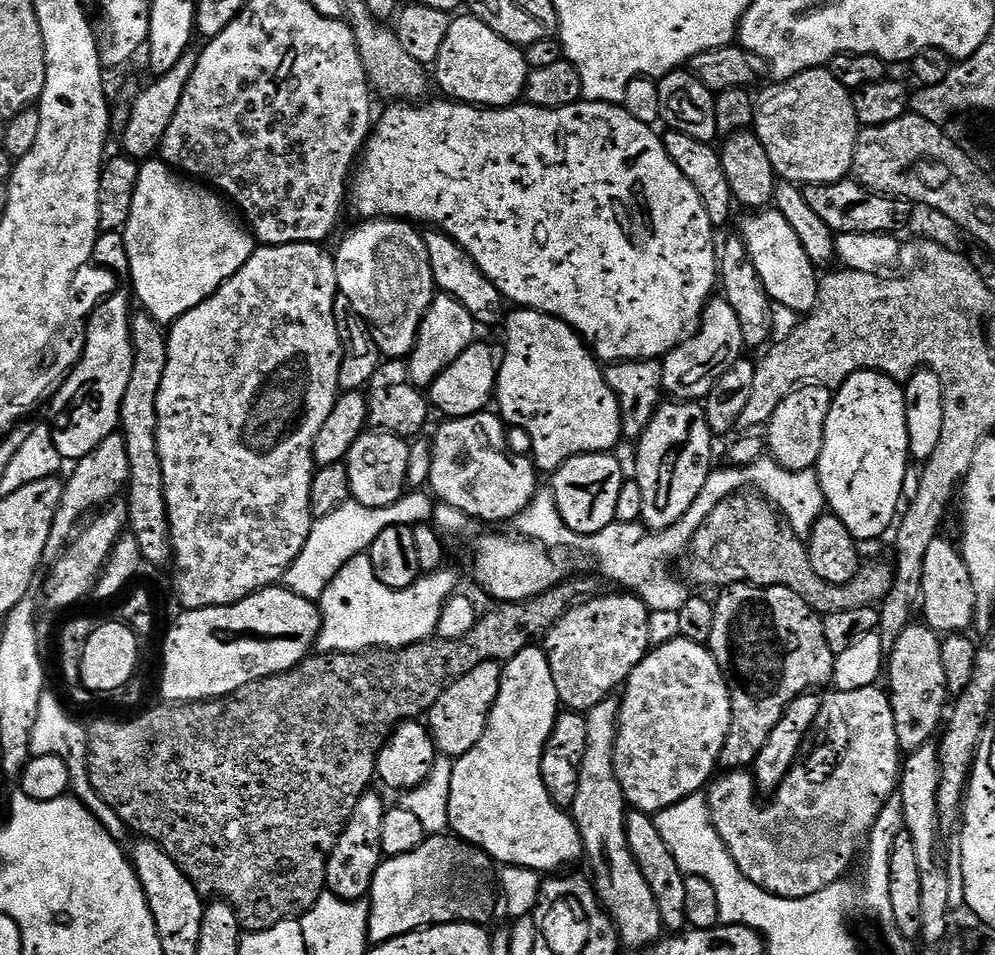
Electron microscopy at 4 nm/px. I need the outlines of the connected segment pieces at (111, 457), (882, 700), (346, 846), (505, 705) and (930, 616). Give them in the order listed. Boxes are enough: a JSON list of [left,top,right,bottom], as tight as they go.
[[44,435,130,562],[707,686,902,900],[324,790,386,902],[448,646,584,874],[920,537,975,634]]

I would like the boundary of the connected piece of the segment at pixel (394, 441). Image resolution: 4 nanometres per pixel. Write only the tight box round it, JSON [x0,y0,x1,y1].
[348,430,410,508]

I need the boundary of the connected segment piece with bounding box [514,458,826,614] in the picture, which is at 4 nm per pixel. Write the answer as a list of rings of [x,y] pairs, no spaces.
[[[761,458],[748,467],[723,467],[717,467],[708,475],[706,486],[702,486],[690,510],[686,510],[686,514],[682,514],[682,518],[674,522],[674,526],[661,532],[653,532],[651,528],[640,522],[635,524],[613,522],[598,534],[578,536],[562,522],[556,509],[556,499],[550,490],[537,491],[528,509],[521,516],[516,517],[514,524],[515,527],[520,527],[518,532],[521,537],[537,541],[549,549],[556,550],[559,544],[565,544],[568,548],[585,548],[590,555],[600,559],[600,568],[616,583],[613,585],[639,596],[647,606],[649,613],[675,614],[680,612],[682,606],[688,601],[690,588],[683,579],[680,581],[672,573],[672,563],[679,556],[681,559],[687,553],[688,543],[692,541],[694,534],[702,526],[702,522],[706,522],[706,518],[727,496],[734,496],[737,492],[747,488],[759,492],[765,500],[776,505],[783,519],[787,520],[792,529],[802,538],[807,538],[812,533],[816,519],[826,508],[824,491],[815,471],[791,472],[780,461],[771,458]]]

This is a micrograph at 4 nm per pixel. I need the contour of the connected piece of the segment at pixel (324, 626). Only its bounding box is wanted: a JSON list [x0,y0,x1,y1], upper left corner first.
[315,554,456,654]

